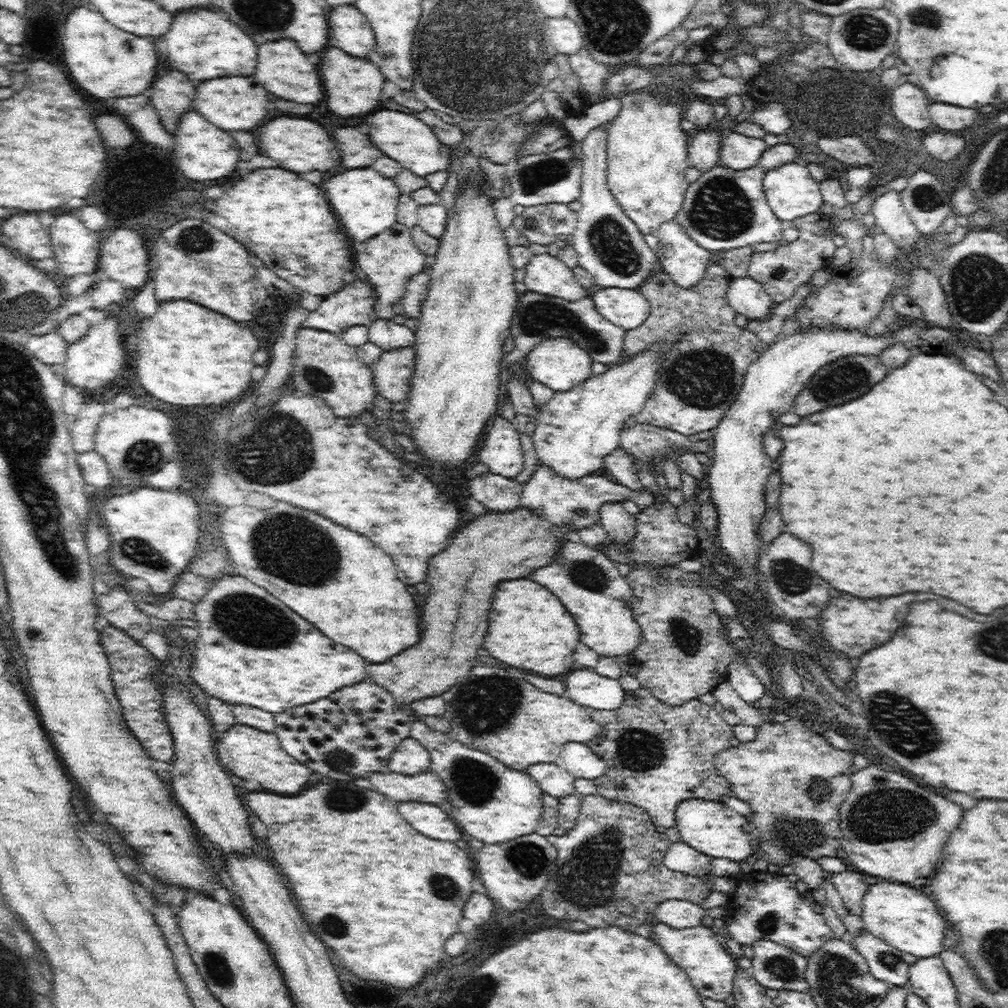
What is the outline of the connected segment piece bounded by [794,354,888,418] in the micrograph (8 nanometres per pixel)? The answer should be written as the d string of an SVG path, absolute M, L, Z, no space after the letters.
M848 354L825 364L804 385L800 394L795 398L794 411L798 416L808 416L814 412L820 412L830 406L840 406L850 400L856 400L864 396L874 384L878 384L888 374L886 366L880 362L875 354Z

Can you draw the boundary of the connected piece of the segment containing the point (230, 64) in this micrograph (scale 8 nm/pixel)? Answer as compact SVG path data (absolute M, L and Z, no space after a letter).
M212 10L178 12L172 28L164 36L168 48L168 62L188 74L190 80L210 80L218 76L252 76L256 70L256 42L225 14Z

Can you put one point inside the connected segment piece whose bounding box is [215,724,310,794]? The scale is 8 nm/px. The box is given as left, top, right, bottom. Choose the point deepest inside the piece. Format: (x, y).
(249, 753)

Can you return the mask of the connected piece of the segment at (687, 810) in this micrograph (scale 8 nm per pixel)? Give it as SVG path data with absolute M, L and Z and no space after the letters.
M683 800L676 807L675 821L681 840L692 848L711 857L729 858L738 862L753 854L750 842L759 836L759 831L751 825L749 819L730 809L723 800Z

